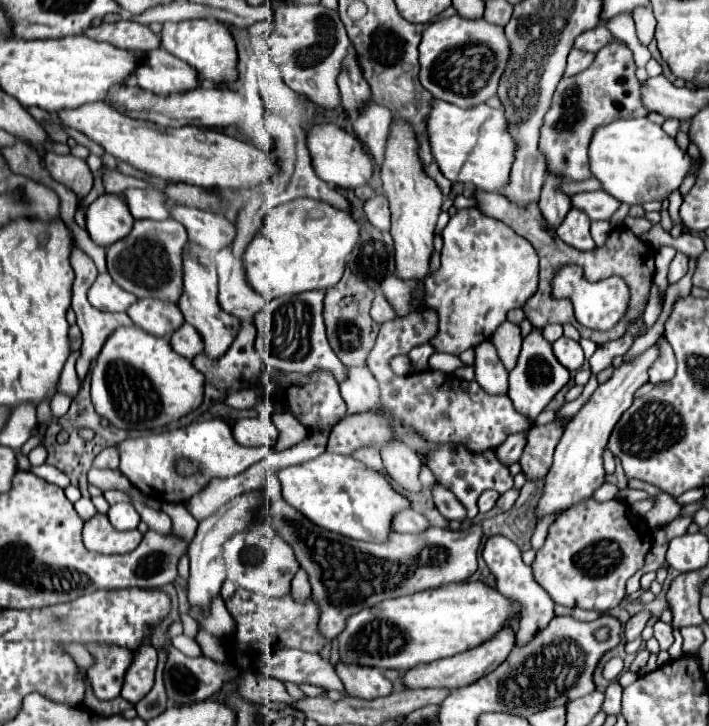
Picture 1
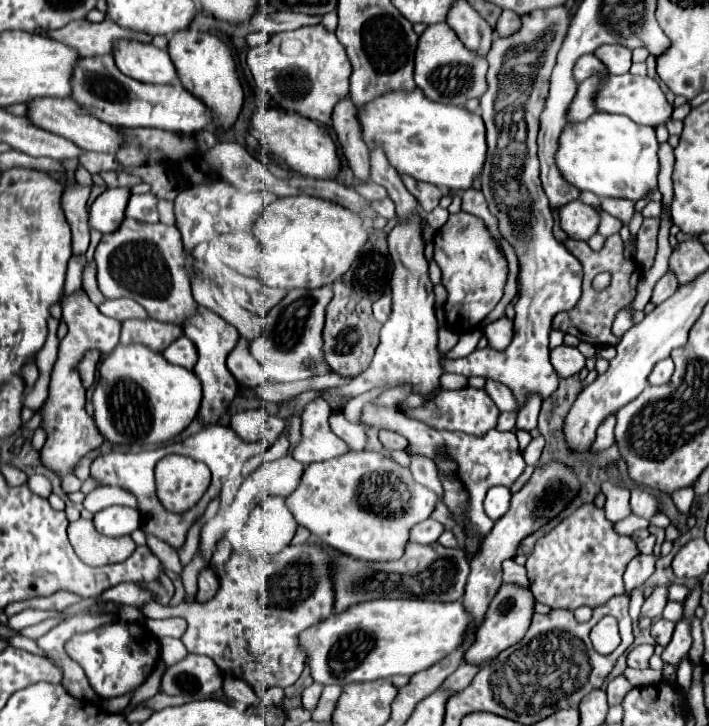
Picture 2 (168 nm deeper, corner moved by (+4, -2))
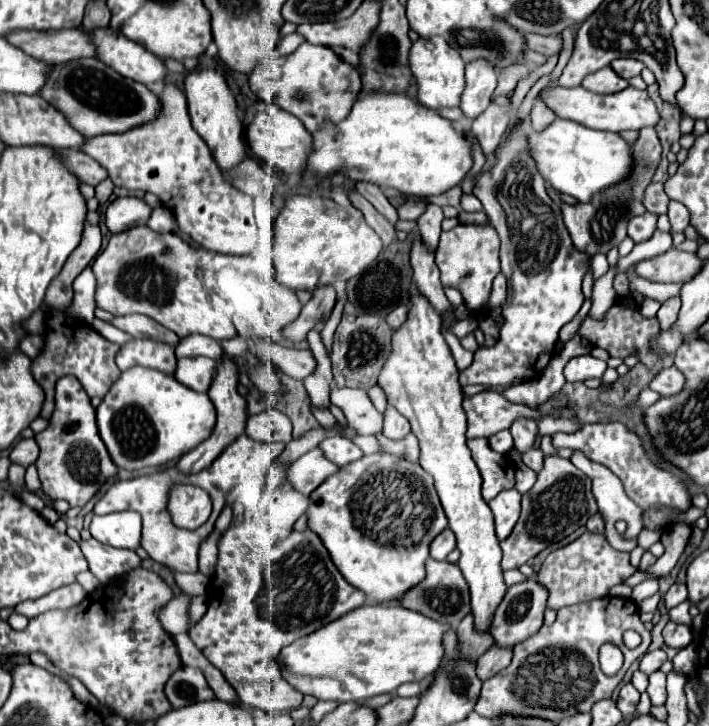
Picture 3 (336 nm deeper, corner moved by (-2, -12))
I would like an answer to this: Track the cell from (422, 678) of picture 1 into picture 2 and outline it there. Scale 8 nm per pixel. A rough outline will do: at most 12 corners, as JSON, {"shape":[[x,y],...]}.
{"shape":[[502,584],[464,660],[490,662],[524,638],[530,590]]}

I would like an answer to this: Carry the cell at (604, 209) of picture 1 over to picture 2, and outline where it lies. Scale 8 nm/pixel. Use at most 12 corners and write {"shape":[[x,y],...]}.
{"shape":[[600,198],[602,210],[630,222],[634,202],[620,198]]}

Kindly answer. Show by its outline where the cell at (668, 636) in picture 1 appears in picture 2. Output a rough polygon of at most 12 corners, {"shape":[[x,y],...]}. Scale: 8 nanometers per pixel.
{"shape":[[658,620],[652,624],[652,638],[666,646],[674,632],[674,622]]}

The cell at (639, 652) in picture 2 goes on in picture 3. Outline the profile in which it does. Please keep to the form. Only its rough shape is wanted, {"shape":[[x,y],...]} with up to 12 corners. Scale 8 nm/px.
{"shape":[[654,650],[642,656],[640,670],[656,672],[666,662],[664,650]]}

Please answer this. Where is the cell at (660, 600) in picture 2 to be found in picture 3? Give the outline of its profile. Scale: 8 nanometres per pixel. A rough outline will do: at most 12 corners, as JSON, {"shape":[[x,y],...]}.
{"shape":[[672,584],[666,596],[666,610],[688,598],[686,584]]}

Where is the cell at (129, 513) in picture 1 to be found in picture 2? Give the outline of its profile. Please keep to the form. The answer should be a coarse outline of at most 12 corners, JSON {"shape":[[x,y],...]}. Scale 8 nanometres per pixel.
{"shape":[[126,506],[96,512],[96,530],[112,538],[140,528],[142,514]]}

